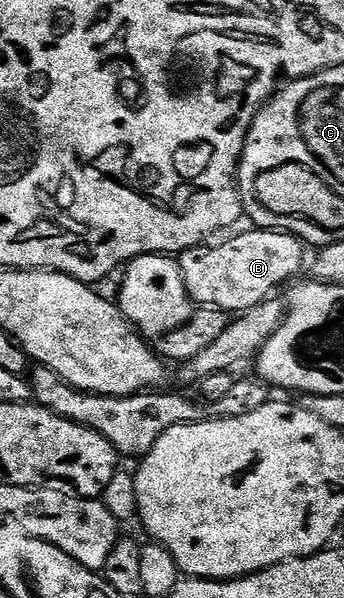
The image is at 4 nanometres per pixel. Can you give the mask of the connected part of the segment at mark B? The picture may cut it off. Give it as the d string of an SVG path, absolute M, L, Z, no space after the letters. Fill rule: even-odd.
M248 228L237 238L228 238L217 246L212 245L201 244L178 255L182 280L197 307L213 306L229 312L254 308L273 297L283 282L291 283L297 277L295 274L304 262L306 251L305 243L293 234L259 228Z

